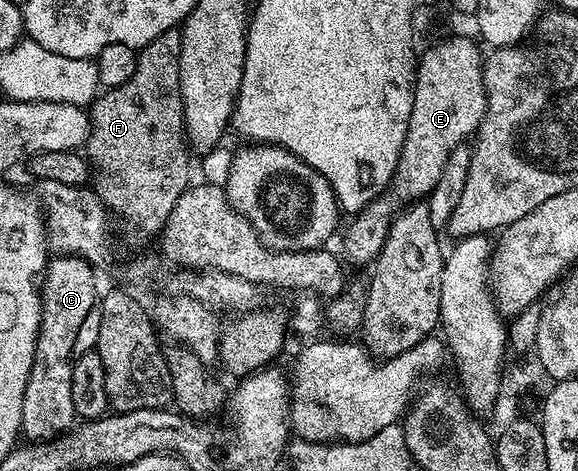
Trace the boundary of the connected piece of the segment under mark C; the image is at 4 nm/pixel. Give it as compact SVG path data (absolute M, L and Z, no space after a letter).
M55 256L47 264L46 272L40 281L42 295L42 318L38 328L38 342L34 352L32 371L28 375L28 383L24 387L24 399L20 419L22 420L21 432L26 433L31 442L45 443L62 436L75 424L76 414L72 407L72 367L80 355L95 348L100 335L100 288L94 278L95 266L89 265L82 257Z

